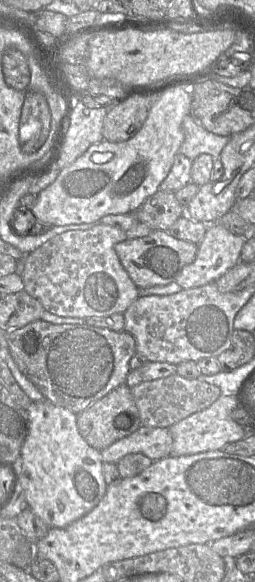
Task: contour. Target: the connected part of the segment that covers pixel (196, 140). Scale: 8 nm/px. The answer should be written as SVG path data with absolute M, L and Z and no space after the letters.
M192 113L182 122L184 141L179 153L194 160L201 154L209 154L214 159L220 159L222 149L228 143L230 136L220 136L202 127Z

